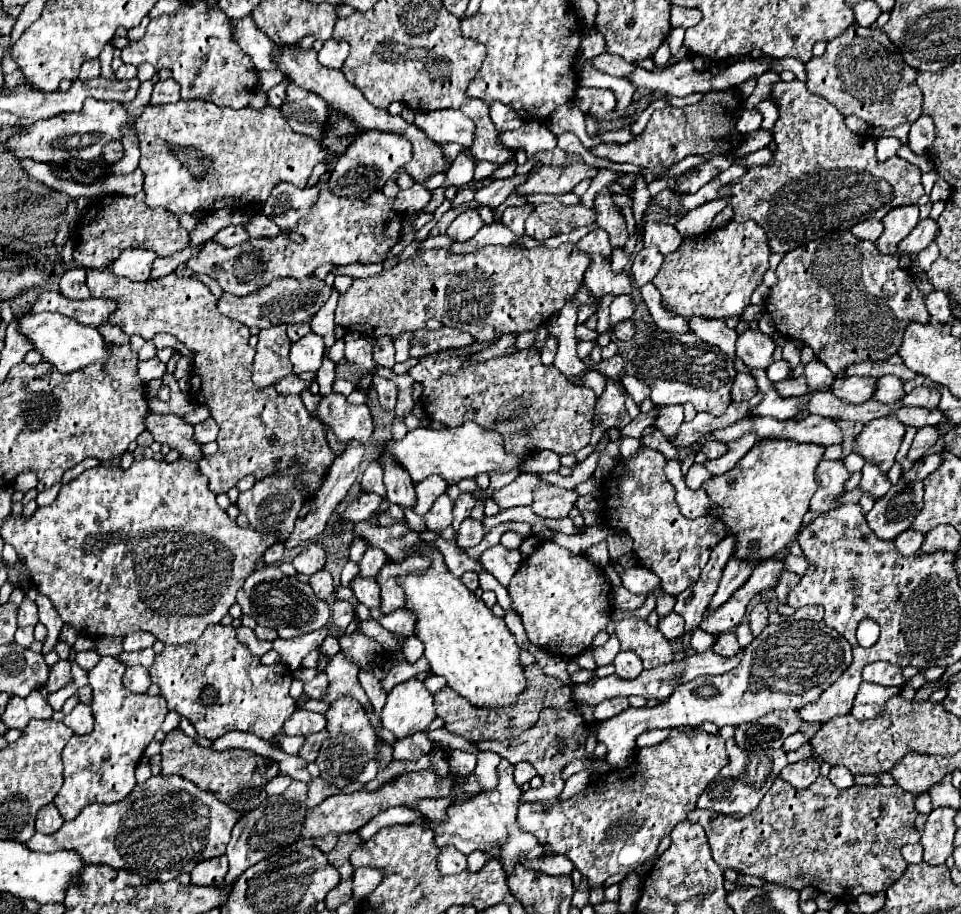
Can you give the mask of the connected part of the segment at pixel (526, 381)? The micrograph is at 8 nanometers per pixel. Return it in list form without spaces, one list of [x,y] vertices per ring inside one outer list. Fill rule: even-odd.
[[[533,348],[487,362],[471,363],[469,356],[454,356],[449,350],[440,350],[421,358],[419,364],[409,370],[409,376],[423,384],[419,404],[431,420],[443,422],[451,428],[473,420],[487,430],[497,430],[509,436],[509,450],[515,454],[523,452],[525,446],[519,444],[523,444],[527,436],[517,434],[517,440],[513,440],[513,434],[529,426],[533,428],[529,436],[537,440],[537,444],[545,444],[529,446],[533,452],[553,450],[559,454],[571,454],[587,446],[595,408],[595,392],[591,388],[569,382],[555,366],[543,366]]]

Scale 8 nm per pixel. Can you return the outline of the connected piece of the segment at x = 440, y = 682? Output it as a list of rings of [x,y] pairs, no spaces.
[[[425,672],[425,686],[427,686],[427,690],[431,692],[431,694],[435,694],[437,690],[441,690],[441,686],[445,688],[447,684],[445,684],[445,680],[441,678],[441,676],[435,676],[433,672]]]

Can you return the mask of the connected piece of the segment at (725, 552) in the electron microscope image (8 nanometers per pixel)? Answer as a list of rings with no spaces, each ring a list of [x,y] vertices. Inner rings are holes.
[[[727,534],[717,546],[715,550],[711,552],[711,558],[707,562],[707,566],[703,568],[699,580],[683,590],[679,596],[677,596],[677,602],[675,602],[675,608],[673,612],[681,614],[685,618],[685,634],[683,634],[683,646],[687,650],[683,650],[683,656],[689,656],[689,644],[691,644],[691,632],[699,628],[701,624],[701,618],[703,618],[703,612],[713,596],[713,592],[717,590],[717,584],[721,580],[721,572],[727,564],[727,560],[731,558],[733,554],[733,536]]]

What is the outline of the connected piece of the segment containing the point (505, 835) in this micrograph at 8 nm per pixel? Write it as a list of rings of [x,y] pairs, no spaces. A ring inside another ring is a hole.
[[[501,758],[501,764],[497,766],[497,776],[499,776],[499,784],[495,790],[477,794],[471,800],[463,802],[461,806],[457,806],[457,804],[449,806],[447,820],[441,824],[429,822],[429,826],[435,832],[435,844],[437,846],[451,844],[457,850],[461,850],[463,854],[481,850],[489,858],[501,860],[501,866],[507,874],[511,874],[515,870],[515,866],[521,864],[525,868],[531,868],[531,870],[537,870],[537,872],[543,872],[549,876],[571,876],[575,866],[573,866],[573,862],[569,862],[569,858],[565,858],[563,854],[547,854],[545,846],[541,846],[541,842],[537,842],[537,838],[533,838],[533,834],[519,830],[517,804],[519,804],[521,788],[513,780],[513,764],[505,762],[505,758]]]

